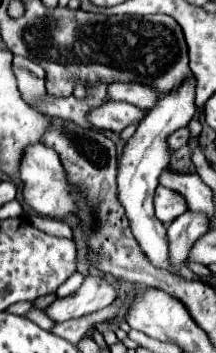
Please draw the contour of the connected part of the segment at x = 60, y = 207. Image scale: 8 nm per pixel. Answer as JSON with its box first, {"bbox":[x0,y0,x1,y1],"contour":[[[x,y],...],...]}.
{"bbox":[19,141,77,217],"contour":[[[41,141],[25,147],[21,165],[19,165],[19,179],[25,185],[25,189],[23,189],[25,203],[39,215],[65,217],[65,215],[71,215],[77,211],[75,201],[71,199],[71,185],[65,179],[65,171],[59,161],[59,155],[51,147],[45,147]]]}

